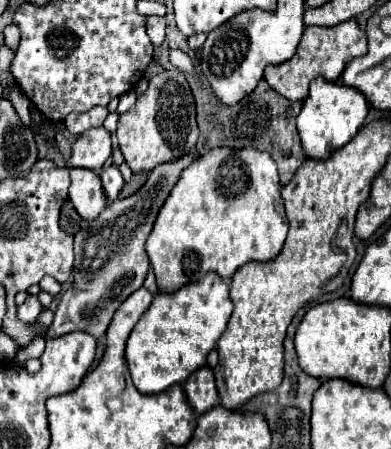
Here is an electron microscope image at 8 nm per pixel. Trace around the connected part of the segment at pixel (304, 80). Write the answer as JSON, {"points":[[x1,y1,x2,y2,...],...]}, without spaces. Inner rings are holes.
{"points":[[348,19,336,27,306,27,296,55,290,61,284,61,280,65,268,65,264,71,264,79,280,95,284,95,292,101,296,101,296,99,302,101,302,99,306,99,308,85,314,77,322,75,328,81,336,81,342,75,344,67,352,59,364,55,366,49,368,49,366,33,358,27,358,23,354,19]]}

